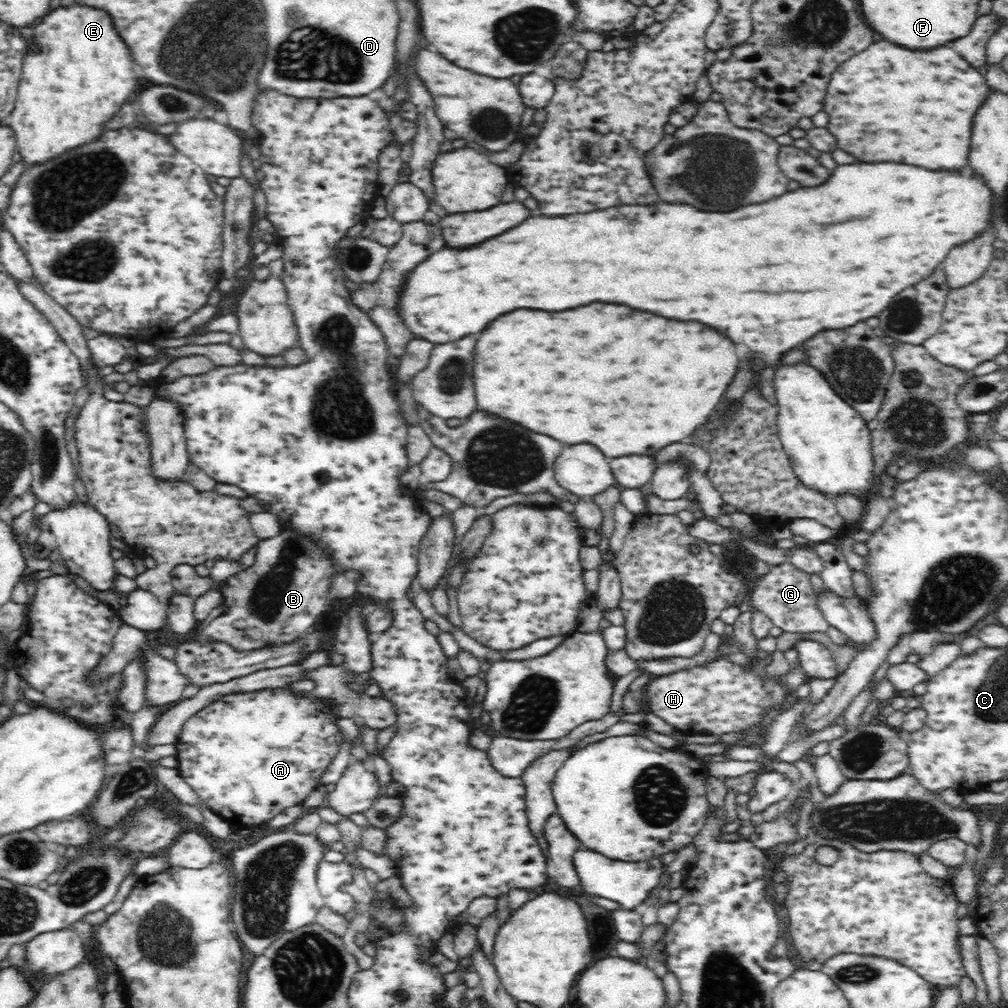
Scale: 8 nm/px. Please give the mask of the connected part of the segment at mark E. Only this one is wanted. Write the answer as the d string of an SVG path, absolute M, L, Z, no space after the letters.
M86 4L60 5L48 11L40 24L35 25L34 38L23 56L16 103L7 121L17 138L17 148L26 166L66 152L66 146L80 146L100 136L100 122L106 122L136 90L138 84L132 52L114 26L110 12Z

